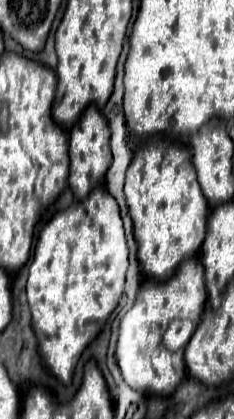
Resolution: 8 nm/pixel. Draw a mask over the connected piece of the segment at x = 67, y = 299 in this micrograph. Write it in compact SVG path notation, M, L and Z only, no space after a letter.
M103 184L95 186L87 198L75 200L69 208L53 214L53 218L39 230L33 264L29 266L27 280L27 300L33 316L35 336L39 342L39 352L43 362L61 382L71 382L73 370L79 362L85 346L97 336L105 320L117 306L127 272L127 240L123 234L123 222L119 216L119 206L115 198L107 192Z

